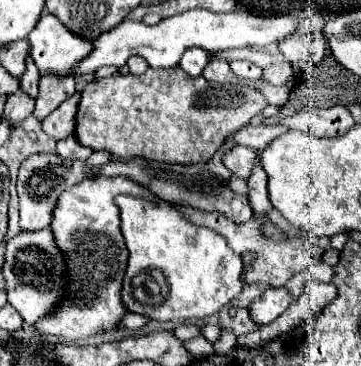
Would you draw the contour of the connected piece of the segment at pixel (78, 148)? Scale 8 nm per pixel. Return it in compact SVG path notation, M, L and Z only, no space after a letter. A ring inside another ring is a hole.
M62 139L58 141L56 153L64 159L88 159L92 155L92 151L88 151L88 147L76 143L76 139Z

